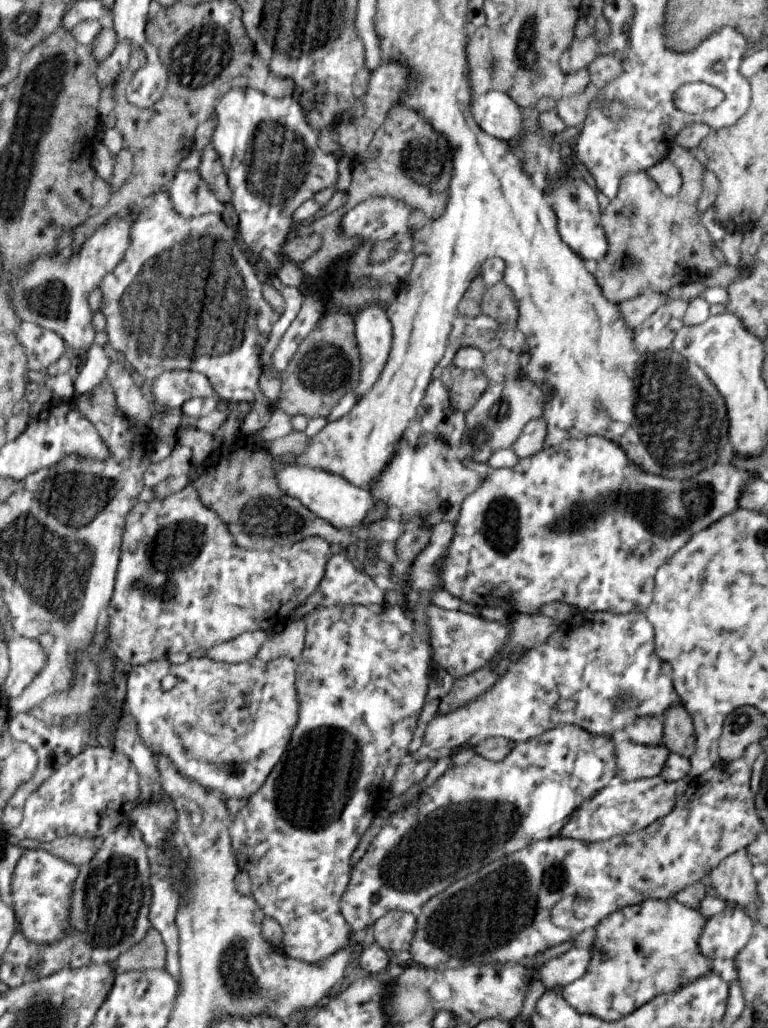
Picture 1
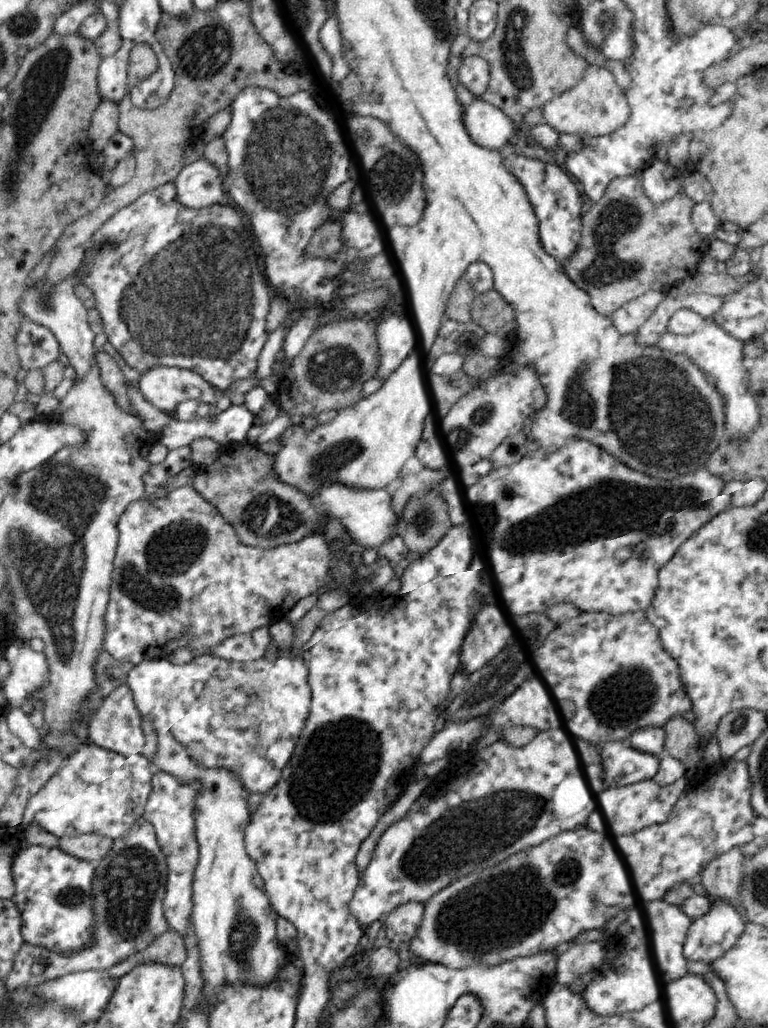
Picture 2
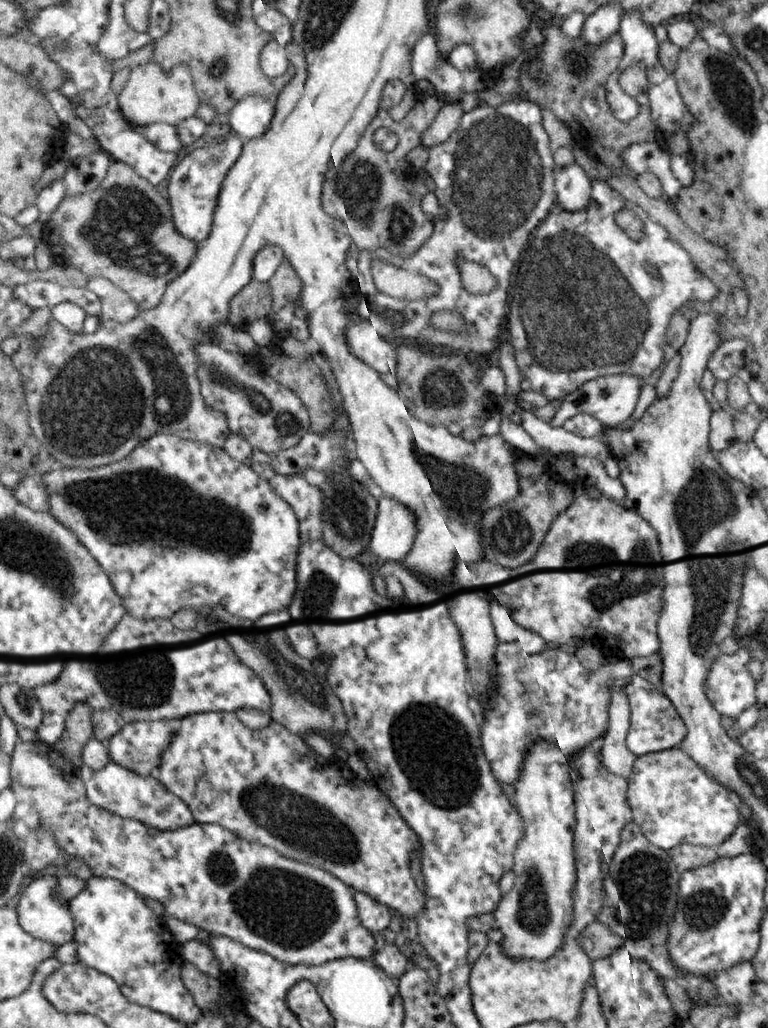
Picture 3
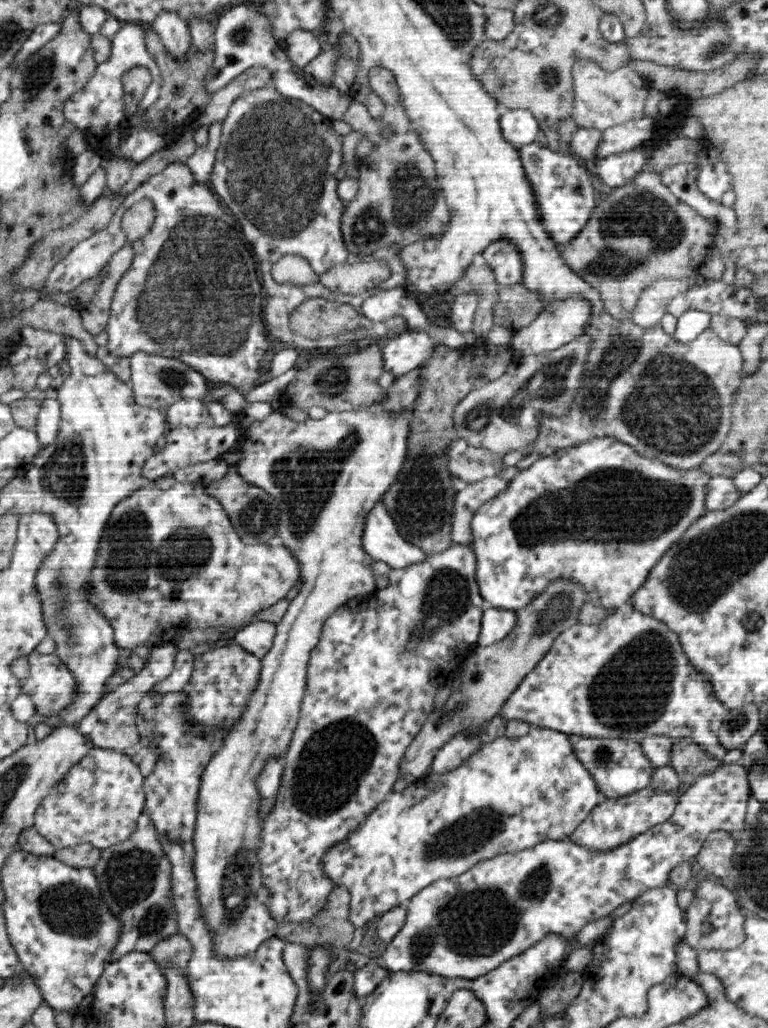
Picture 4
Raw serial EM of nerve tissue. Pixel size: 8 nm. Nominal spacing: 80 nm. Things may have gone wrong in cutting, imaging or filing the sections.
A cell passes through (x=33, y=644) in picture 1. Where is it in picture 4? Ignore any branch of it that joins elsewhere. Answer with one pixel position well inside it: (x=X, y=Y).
(x=50, y=685)

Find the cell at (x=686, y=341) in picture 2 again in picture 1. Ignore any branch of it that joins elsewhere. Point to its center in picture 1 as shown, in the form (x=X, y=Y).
(x=722, y=347)

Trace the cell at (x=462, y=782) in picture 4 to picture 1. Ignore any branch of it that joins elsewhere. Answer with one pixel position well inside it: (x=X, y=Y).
(x=474, y=813)

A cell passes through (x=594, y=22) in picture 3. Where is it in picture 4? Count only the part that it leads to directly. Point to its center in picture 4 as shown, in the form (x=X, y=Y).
(x=174, y=34)

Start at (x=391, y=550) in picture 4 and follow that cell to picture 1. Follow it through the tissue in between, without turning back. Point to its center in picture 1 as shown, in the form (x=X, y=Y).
(x=331, y=498)

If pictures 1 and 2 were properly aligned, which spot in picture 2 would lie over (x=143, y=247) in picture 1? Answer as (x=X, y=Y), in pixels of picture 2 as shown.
(x=145, y=247)

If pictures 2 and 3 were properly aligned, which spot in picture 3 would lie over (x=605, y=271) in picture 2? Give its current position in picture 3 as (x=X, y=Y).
(x=144, y=260)

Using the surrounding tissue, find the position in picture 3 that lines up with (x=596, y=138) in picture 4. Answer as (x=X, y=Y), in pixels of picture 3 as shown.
(x=168, y=132)

